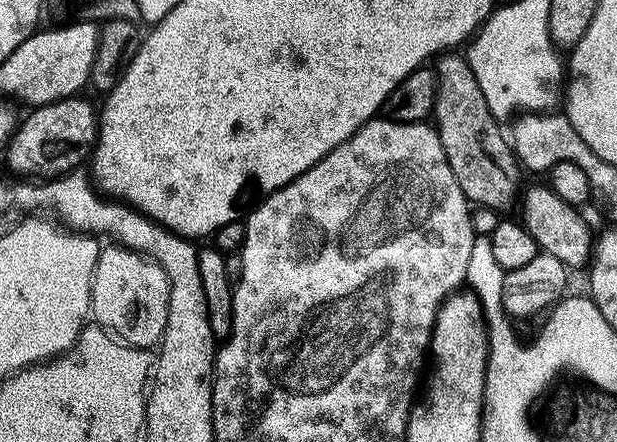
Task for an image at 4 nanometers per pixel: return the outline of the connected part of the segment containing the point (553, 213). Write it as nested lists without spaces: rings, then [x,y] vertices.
[[[541,184],[524,189],[519,200],[520,223],[525,225],[531,238],[535,238],[544,255],[559,258],[559,262],[563,262],[563,266],[570,270],[588,269],[593,258],[595,232],[589,229],[588,222],[581,217],[582,213],[578,209],[567,206],[567,202],[563,202],[563,198],[559,198],[553,188]]]

